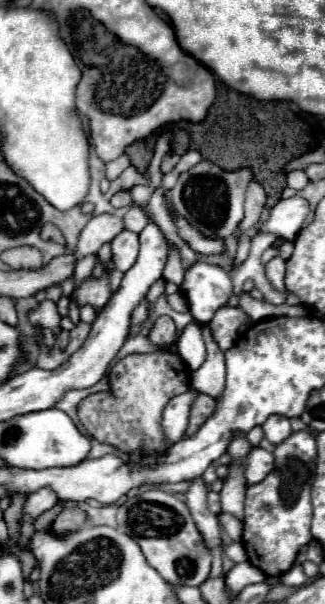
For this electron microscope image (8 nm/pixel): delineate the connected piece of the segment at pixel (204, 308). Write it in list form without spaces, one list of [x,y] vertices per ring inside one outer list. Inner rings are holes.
[[[199,261],[185,271],[185,281],[181,285],[189,311],[201,325],[207,325],[215,311],[227,305],[233,295],[231,291],[231,277],[221,267]]]

